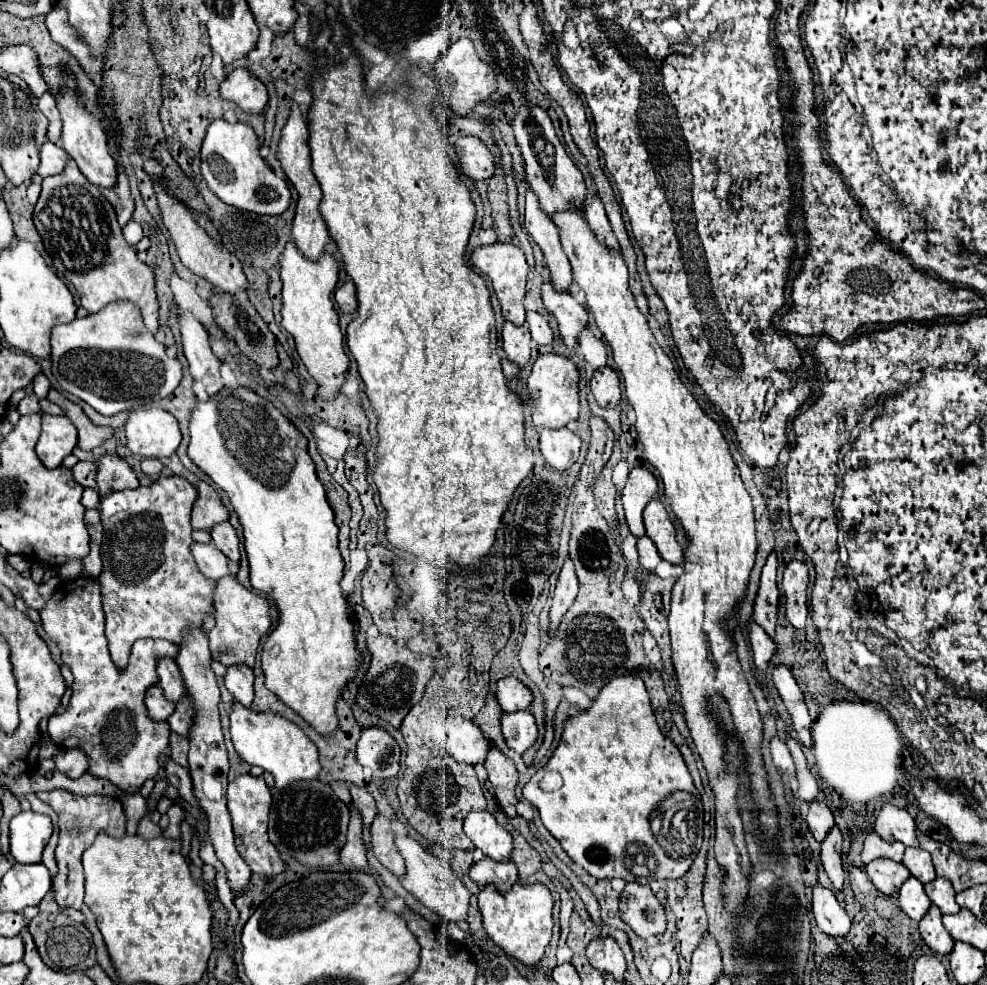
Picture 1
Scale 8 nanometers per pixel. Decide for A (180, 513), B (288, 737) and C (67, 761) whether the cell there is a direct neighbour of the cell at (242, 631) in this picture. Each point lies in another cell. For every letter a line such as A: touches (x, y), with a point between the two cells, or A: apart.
A: touches (212, 598)
B: apart
C: apart

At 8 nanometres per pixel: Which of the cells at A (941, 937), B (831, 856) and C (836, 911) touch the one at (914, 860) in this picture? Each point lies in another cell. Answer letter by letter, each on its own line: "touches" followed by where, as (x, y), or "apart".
A: apart
B: apart
C: apart

